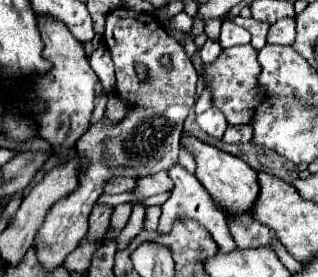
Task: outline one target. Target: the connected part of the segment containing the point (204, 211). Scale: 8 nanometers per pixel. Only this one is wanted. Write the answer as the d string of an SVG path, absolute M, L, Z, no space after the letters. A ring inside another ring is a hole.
M176 164L174 168L168 170L170 178L174 180L174 190L172 190L172 196L168 202L162 204L162 216L160 216L160 224L158 224L158 234L168 234L172 230L172 224L176 218L182 218L182 216L190 216L192 214L192 220L200 222L202 226L206 226L206 230L210 232L210 236L214 238L214 242L218 244L220 252L230 252L236 248L232 236L230 236L230 230L228 230L228 224L226 224L226 218L224 214L214 206L210 194L206 194L206 190L202 190L202 184L196 180L194 174L186 172L180 164Z

